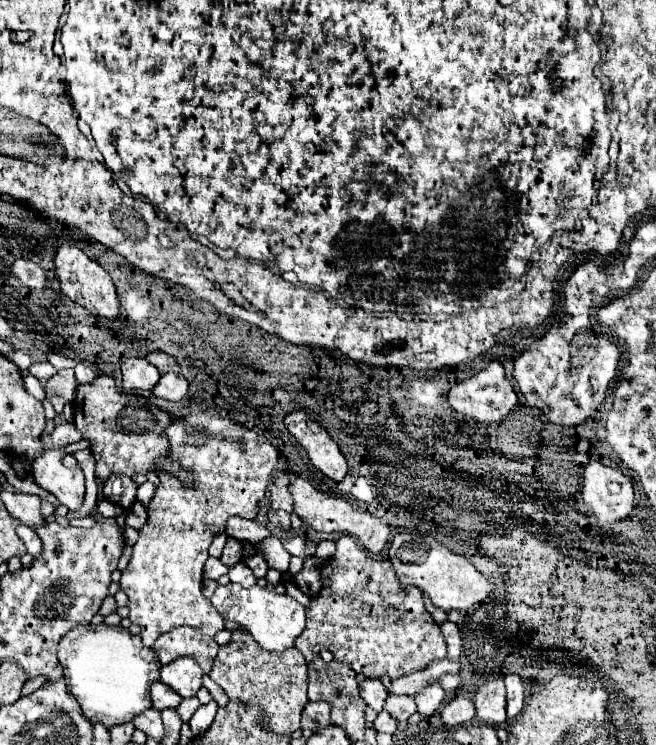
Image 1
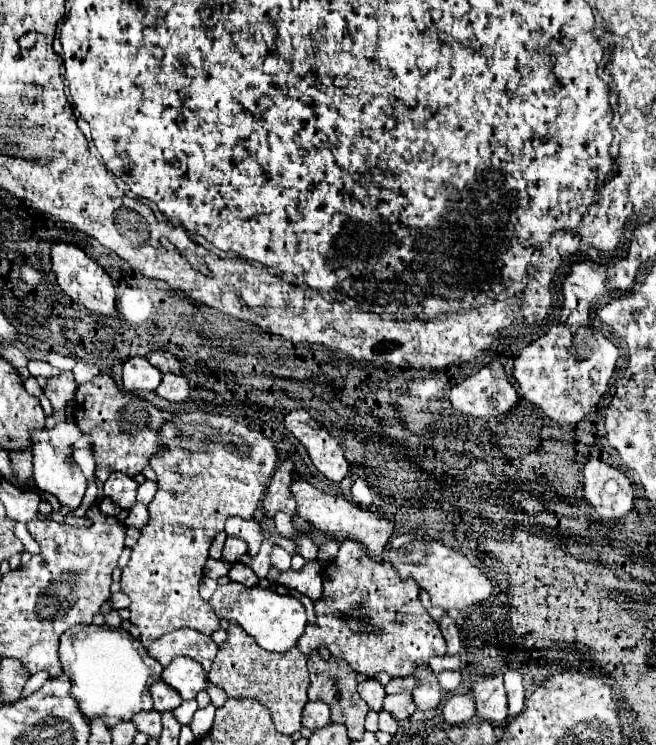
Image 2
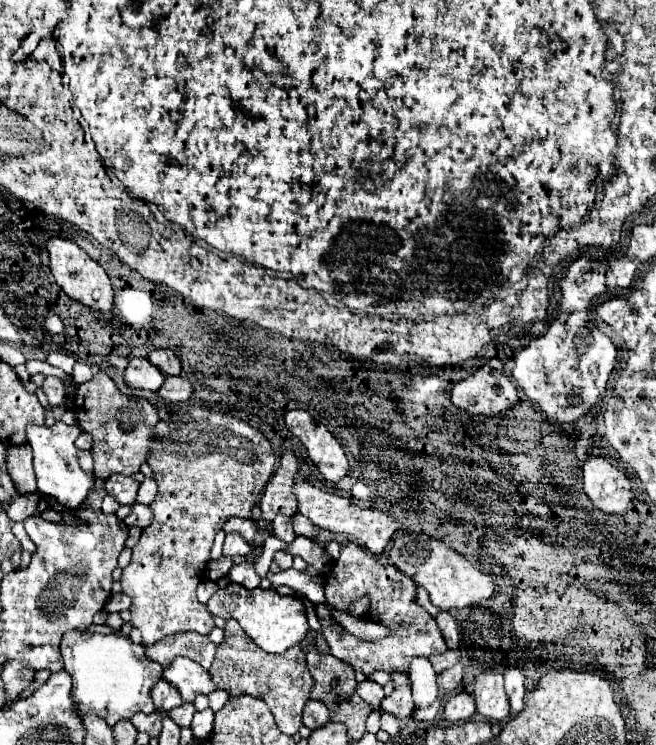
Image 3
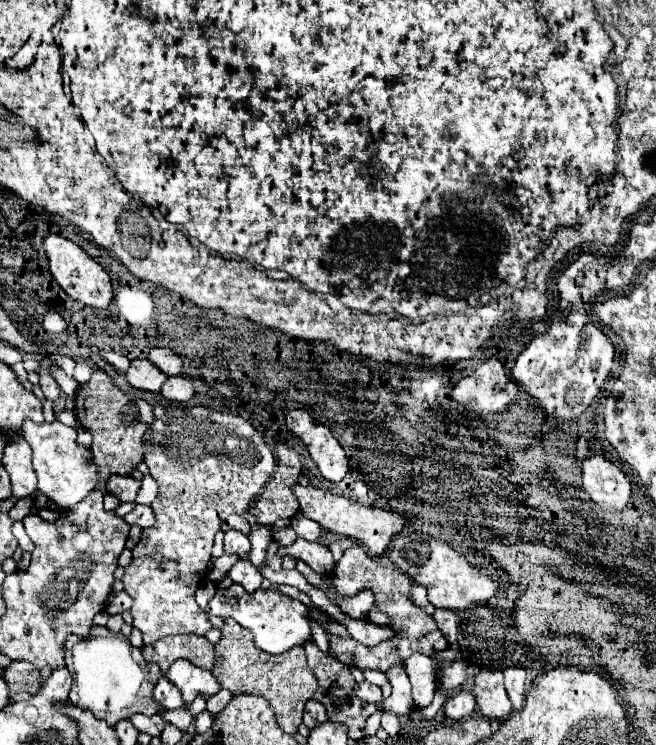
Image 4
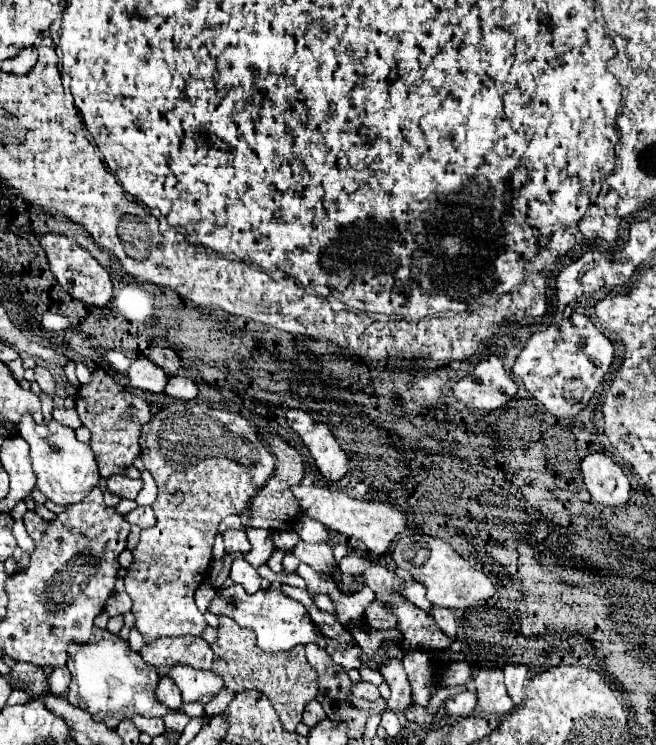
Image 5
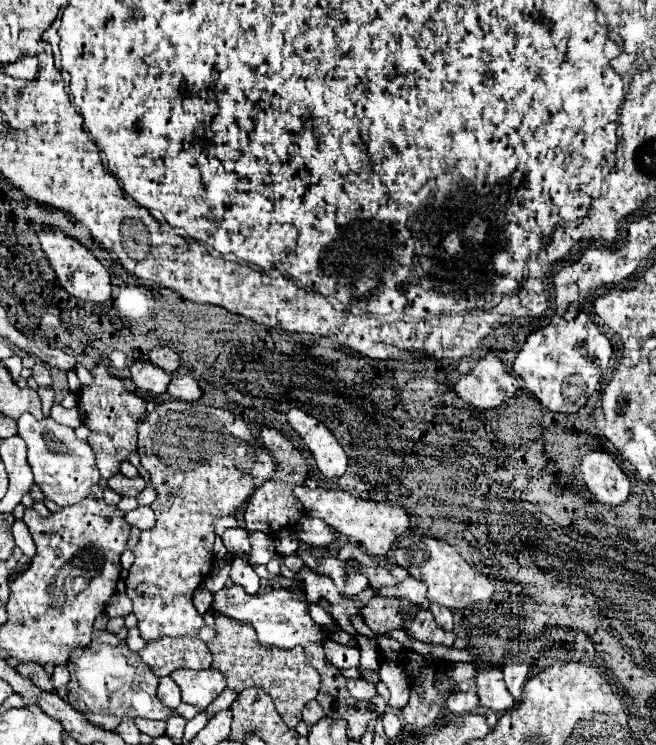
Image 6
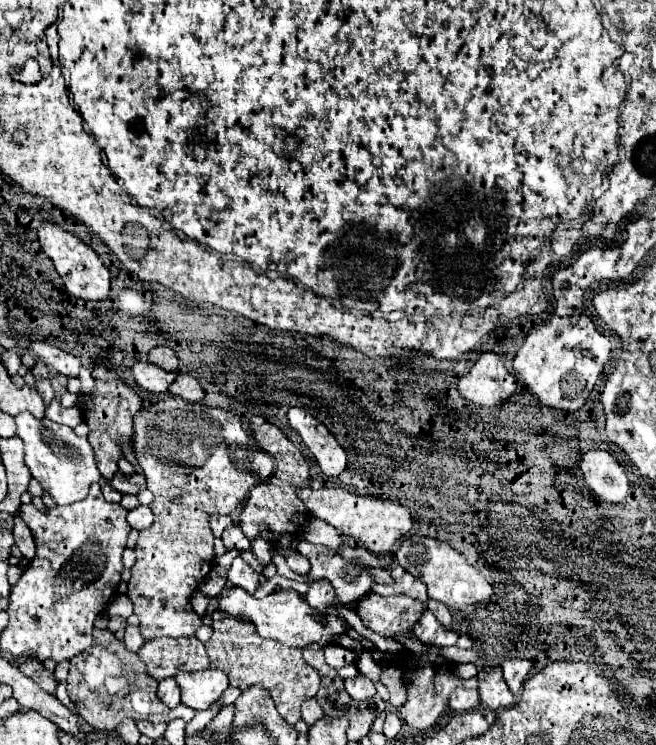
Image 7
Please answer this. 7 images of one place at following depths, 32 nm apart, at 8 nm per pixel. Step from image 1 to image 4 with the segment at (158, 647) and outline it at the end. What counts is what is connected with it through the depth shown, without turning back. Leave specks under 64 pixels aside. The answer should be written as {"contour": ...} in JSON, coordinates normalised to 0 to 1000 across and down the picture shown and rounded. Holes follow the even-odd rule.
{"contour":[[[271,851],[238,859],[235,864],[223,864],[216,870],[216,881],[223,881],[223,886],[232,891],[241,891],[247,897],[247,905],[259,897],[259,891],[265,891],[265,886],[274,883],[293,889],[296,894],[320,899],[326,891],[326,867],[311,854]]]}

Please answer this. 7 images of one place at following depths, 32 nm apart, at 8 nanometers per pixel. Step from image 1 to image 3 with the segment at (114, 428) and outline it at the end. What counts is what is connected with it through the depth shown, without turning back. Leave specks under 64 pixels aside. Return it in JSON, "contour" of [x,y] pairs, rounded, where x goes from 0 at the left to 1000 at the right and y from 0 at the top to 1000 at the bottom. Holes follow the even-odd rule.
{"contour":[[[152,497],[137,513],[116,521],[113,556],[122,574],[140,583],[143,634],[152,644],[162,644],[168,636],[204,639],[213,631],[213,623],[223,620],[226,599],[232,596],[232,580],[238,572],[235,566],[241,566],[238,548],[232,548],[229,540],[183,529],[171,507]]]}

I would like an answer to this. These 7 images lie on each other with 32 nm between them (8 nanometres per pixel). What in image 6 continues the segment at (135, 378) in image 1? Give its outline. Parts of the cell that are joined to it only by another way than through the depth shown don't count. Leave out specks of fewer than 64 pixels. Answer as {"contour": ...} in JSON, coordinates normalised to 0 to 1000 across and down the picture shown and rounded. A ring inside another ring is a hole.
{"contour":[[[207,483],[198,494],[201,499],[201,513],[204,518],[223,523],[223,526],[235,526],[235,529],[247,529],[253,526],[253,518],[259,515],[259,510],[265,507],[262,502],[250,499],[247,494],[229,489],[226,483],[216,486],[216,483]]]}

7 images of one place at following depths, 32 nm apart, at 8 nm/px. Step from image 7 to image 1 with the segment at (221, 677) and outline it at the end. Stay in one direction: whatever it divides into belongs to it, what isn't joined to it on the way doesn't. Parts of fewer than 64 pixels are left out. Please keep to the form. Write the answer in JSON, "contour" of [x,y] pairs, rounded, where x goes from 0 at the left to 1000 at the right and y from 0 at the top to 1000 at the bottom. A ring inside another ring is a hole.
{"contour":[[[271,883],[244,899],[244,913],[265,923],[277,937],[293,937],[308,923],[308,897],[293,883]]]}

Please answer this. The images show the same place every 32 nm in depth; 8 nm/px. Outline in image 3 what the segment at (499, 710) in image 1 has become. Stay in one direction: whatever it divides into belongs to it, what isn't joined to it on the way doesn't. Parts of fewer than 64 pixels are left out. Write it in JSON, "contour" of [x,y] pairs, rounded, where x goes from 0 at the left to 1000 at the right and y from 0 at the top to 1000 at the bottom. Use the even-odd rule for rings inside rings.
{"contour":[[[735,902],[723,915],[723,937],[729,958],[747,969],[765,969],[777,961],[777,942],[771,940],[768,913],[762,902]]]}

